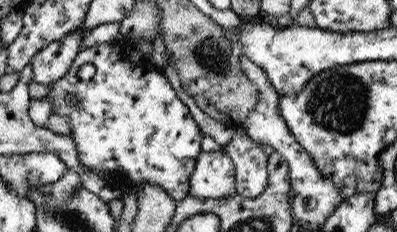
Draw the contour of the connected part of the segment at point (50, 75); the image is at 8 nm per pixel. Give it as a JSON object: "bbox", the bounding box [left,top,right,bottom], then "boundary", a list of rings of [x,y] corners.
{"bbox":[29,25,86,85],"boundary":[[[79,25],[57,42],[49,43],[40,49],[29,62],[32,71],[31,79],[41,85],[49,85],[61,79],[81,49],[80,44],[84,37],[86,34]]]}

